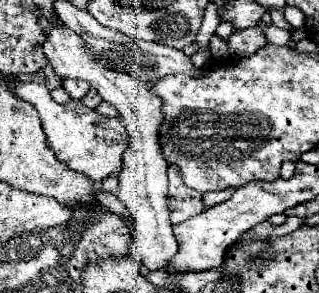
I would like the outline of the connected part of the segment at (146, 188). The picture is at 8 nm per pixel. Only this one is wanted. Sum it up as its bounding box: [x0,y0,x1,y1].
[42,20,176,270]

